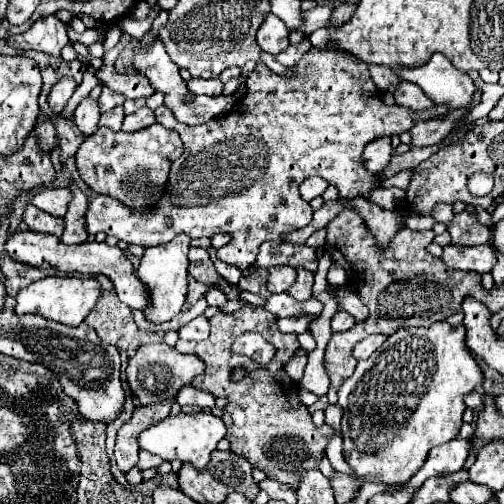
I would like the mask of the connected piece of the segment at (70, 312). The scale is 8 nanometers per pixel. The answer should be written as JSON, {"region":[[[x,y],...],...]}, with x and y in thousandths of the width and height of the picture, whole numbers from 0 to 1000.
{"region":[[[93,548],[85,556],[65,560],[62,567],[46,571],[30,595],[30,619],[34,623],[81,623],[97,635],[133,643],[133,647],[157,647],[173,623],[185,615],[192,591],[200,583],[200,563],[188,552],[117,552],[117,548]]]}

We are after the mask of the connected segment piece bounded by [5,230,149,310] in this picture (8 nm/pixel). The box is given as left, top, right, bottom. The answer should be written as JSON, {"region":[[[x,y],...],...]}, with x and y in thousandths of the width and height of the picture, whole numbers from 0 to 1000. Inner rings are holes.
{"region":[[[50,456],[50,460],[26,464],[14,476],[10,496],[26,516],[38,516],[38,520],[50,520],[50,524],[62,524],[62,528],[81,528],[85,520],[93,520],[93,524],[101,524],[101,528],[109,528],[125,540],[153,536],[153,540],[169,540],[169,544],[208,544],[224,556],[228,579],[236,583],[236,595],[244,603],[252,603],[264,615],[288,615],[292,611],[296,583],[292,583],[284,560],[276,560],[276,552],[268,548],[264,524],[244,508],[236,488],[212,488],[208,480],[194,482],[190,478],[153,484],[153,488],[133,488],[133,484],[113,480],[113,472],[101,468],[101,464],[77,464],[77,460]]]}

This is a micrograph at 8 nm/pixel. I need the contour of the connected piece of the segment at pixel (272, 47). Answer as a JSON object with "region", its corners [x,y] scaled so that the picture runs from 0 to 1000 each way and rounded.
{"region":[[[530,28],[510,60],[510,87],[534,107],[562,103],[573,91],[573,60],[562,40],[546,36],[546,28]]]}

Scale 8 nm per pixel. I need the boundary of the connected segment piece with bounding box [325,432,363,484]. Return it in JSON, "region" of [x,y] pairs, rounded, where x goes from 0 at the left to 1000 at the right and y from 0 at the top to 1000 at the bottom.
{"region":[[[665,857],[661,869],[649,883],[649,893],[645,893],[647,905],[667,935],[688,940],[688,944],[696,944],[700,952],[708,952],[712,960],[720,960],[720,952],[712,952],[712,948],[704,948],[704,944],[700,944],[698,931],[683,911],[679,901],[681,871],[677,867],[679,863],[675,857]]]}

